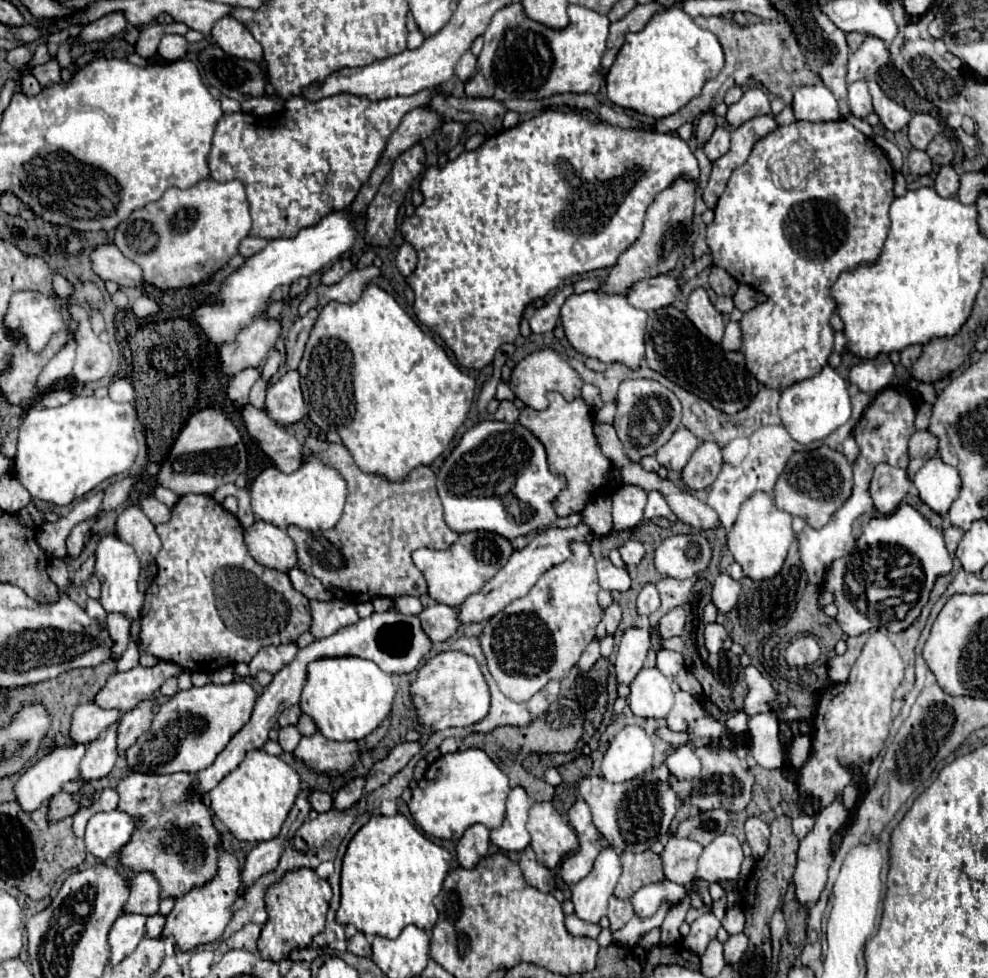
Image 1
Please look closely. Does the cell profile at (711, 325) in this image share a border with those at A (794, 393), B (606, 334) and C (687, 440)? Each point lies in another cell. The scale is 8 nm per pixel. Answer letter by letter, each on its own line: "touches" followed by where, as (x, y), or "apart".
A: apart
B: apart
C: apart

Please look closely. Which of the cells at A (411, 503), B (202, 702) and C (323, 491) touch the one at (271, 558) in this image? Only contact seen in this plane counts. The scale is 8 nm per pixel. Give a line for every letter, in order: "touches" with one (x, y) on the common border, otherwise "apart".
A: touches (295, 547)
B: apart
C: touches (272, 524)

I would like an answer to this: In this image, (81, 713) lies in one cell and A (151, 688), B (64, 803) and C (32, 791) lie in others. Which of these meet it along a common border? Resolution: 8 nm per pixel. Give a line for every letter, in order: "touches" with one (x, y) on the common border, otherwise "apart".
A: touches (108, 708)
B: apart
C: touches (79, 742)

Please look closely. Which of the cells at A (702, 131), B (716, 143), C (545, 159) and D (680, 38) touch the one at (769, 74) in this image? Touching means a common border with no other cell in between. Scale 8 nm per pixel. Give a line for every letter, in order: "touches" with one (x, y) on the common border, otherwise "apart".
A: touches (702, 114)
B: apart
C: touches (661, 133)
D: touches (710, 78)

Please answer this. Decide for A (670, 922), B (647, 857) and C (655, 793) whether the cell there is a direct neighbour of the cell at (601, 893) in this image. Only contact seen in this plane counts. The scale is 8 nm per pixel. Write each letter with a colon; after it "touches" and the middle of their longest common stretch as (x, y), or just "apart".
A: apart
B: touches (619, 875)
C: touches (614, 847)

